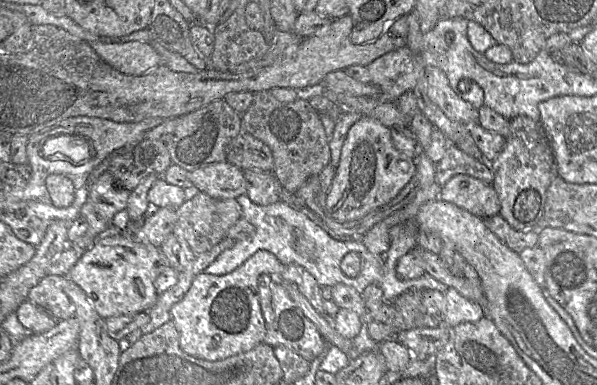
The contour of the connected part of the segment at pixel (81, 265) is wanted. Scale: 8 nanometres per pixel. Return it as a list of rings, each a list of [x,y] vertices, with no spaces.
[[[113,226],[102,232],[86,249],[68,273],[68,277],[84,292],[96,313],[103,319],[111,316],[148,312],[155,304],[154,282],[168,261],[149,243],[136,241]]]

